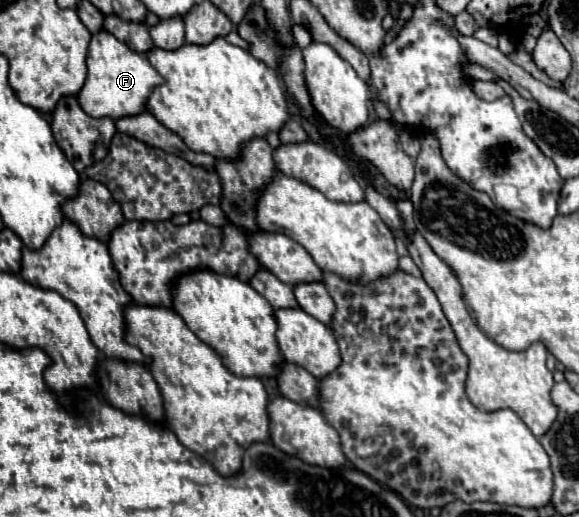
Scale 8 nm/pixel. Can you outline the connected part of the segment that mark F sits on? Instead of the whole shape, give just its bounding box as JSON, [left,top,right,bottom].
[77,30,161,118]

